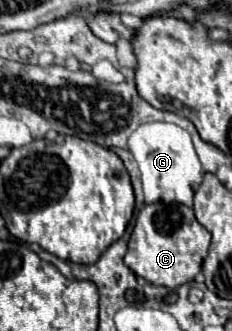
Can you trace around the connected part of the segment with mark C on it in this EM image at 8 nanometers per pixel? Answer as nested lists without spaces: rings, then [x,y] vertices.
[[[149,204],[145,206],[135,222],[133,234],[129,238],[129,250],[125,254],[125,264],[141,278],[155,286],[177,288],[181,284],[193,282],[201,272],[201,264],[207,256],[211,234],[199,226],[193,216],[193,208],[181,204]]]

